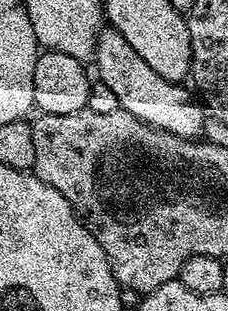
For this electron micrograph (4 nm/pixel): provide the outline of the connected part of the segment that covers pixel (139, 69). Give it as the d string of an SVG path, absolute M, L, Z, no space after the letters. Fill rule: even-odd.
M111 27L101 30L96 40L97 78L110 87L110 91L117 96L121 109L142 119L155 129L166 130L179 137L199 138L206 129L207 118L205 108L194 100L191 90L184 89L184 85L162 78L150 65L134 51L134 47L126 42L121 33Z

